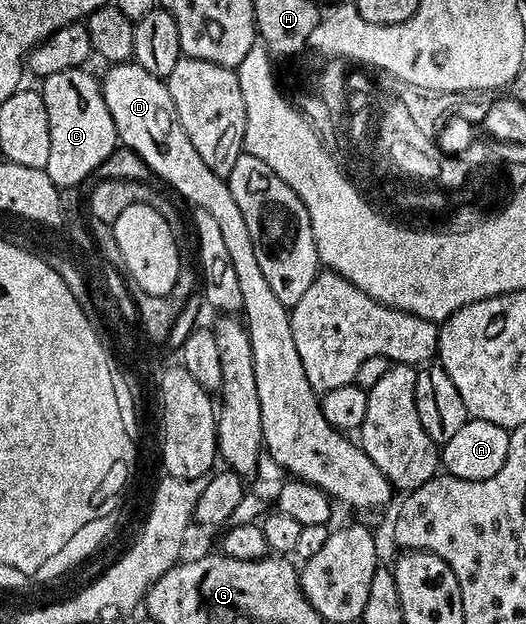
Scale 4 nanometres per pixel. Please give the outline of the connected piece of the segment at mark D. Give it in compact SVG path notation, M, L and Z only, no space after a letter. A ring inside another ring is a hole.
M115 63L108 69L111 70L107 74L102 74L101 84L105 107L109 107L109 115L113 115L116 138L141 155L152 174L168 181L191 207L209 211L225 238L225 248L229 250L229 260L237 275L237 287L241 287L241 317L253 347L253 375L257 375L257 399L261 399L261 431L266 456L268 453L287 475L313 483L336 502L344 501L355 509L379 509L389 504L393 490L389 479L377 471L377 463L373 463L350 436L325 423L319 397L309 379L305 379L305 367L301 367L301 355L297 355L297 343L293 343L288 306L273 295L273 287L269 287L269 279L265 279L257 263L253 239L241 216L241 207L237 207L237 199L233 199L233 191L226 180L213 175L201 155L193 151L193 143L175 114L166 80L149 75L145 67L134 63Z

